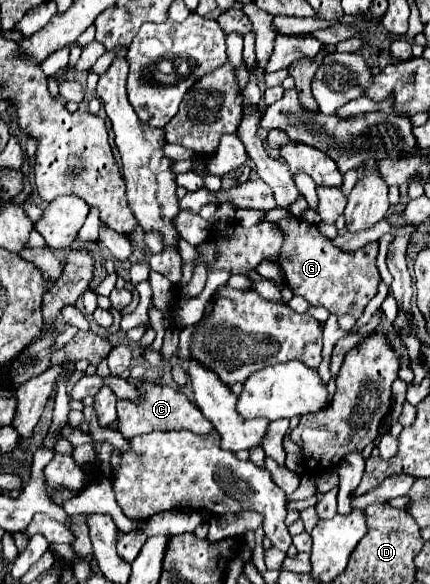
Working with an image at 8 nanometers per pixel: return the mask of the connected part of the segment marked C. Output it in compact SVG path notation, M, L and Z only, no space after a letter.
M141 384L143 398L141 404L131 404L127 400L119 402L119 432L125 438L133 438L137 434L149 434L153 430L189 430L195 434L209 434L213 426L203 418L201 410L189 402L189 398L169 386L157 384Z

